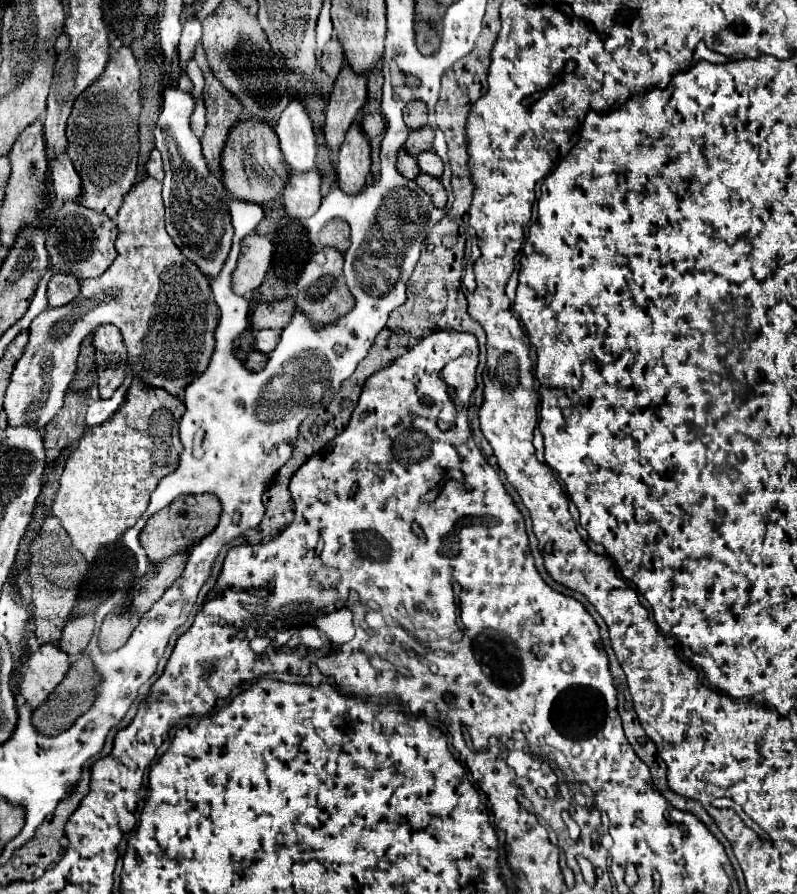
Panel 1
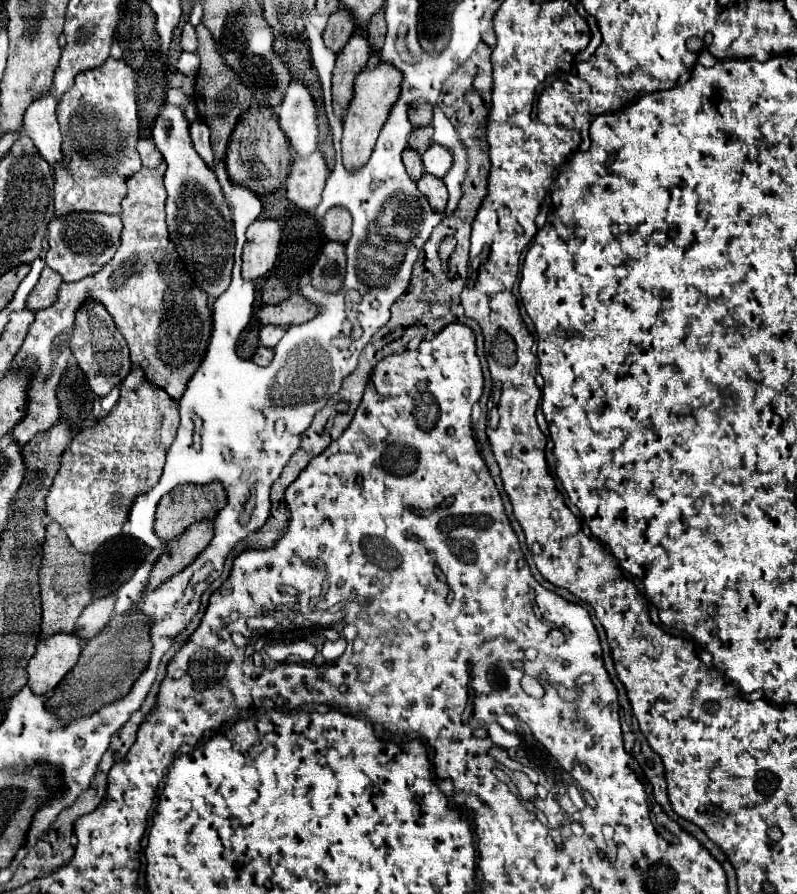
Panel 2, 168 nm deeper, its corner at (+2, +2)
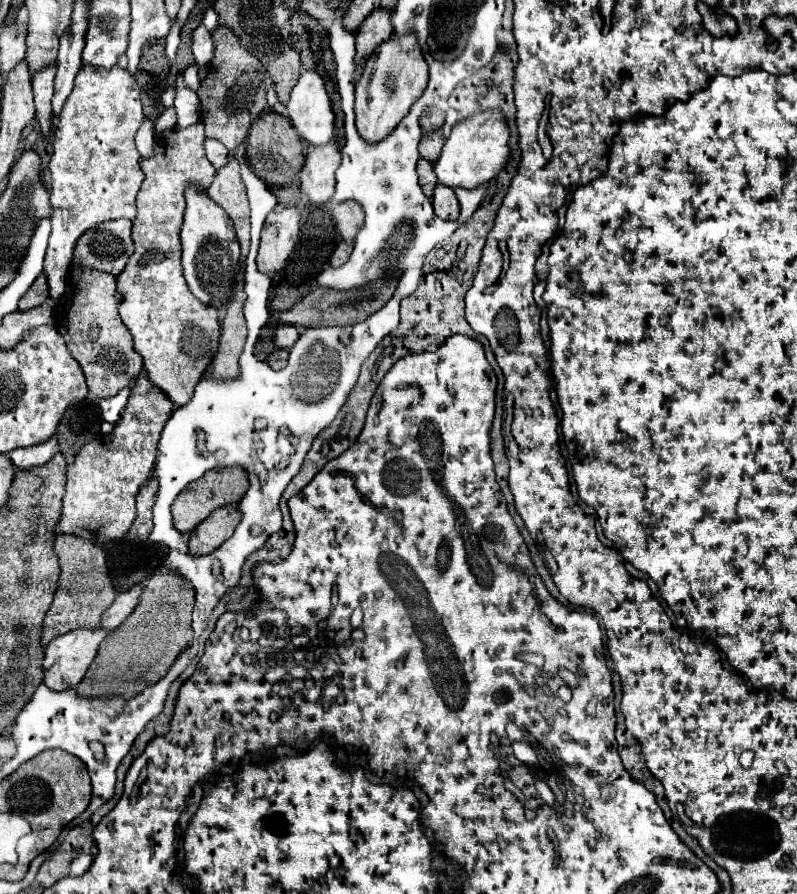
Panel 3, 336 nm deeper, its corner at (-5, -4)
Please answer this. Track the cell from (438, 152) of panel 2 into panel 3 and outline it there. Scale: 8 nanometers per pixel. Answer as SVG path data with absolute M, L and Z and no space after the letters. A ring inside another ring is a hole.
M490 110L488 114L472 114L472 118L460 120L452 128L452 134L442 148L442 154L434 164L438 182L450 188L456 188L456 186L476 188L480 184L486 184L508 162L508 156L510 156L508 138L510 138L510 132L504 122L504 116L496 114L494 110Z

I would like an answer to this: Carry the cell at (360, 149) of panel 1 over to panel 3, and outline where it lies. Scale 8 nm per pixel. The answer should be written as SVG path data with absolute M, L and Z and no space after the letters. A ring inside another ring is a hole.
M392 34L384 44L380 44L380 48L374 50L374 54L368 58L368 62L362 68L360 80L356 82L354 112L356 112L358 134L368 144L376 144L384 140L408 114L410 106L420 98L426 82L428 82L428 66L416 36Z

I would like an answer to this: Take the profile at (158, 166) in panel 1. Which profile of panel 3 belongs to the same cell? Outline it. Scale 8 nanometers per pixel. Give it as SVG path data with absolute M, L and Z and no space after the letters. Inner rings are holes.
M150 120L144 122L144 126L140 126L138 134L136 134L136 148L140 152L142 158L150 158L154 152L154 124Z

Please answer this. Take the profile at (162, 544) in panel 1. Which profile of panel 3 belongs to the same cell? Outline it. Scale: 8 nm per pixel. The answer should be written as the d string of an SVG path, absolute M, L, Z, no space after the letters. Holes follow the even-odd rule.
M224 468L224 470L210 470L204 478L188 484L184 492L174 500L172 504L172 518L174 518L174 528L178 532L192 532L204 518L208 518L216 508L238 504L242 496L248 490L248 478L244 470L240 468Z

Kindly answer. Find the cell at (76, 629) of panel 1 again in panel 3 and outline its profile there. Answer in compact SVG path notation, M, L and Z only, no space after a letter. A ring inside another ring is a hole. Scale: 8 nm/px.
M132 586L128 592L120 594L110 606L108 610L102 614L102 620L100 620L100 628L112 632L116 630L124 618L128 618L128 614L136 608L136 602L138 602L138 596L142 592L142 586Z

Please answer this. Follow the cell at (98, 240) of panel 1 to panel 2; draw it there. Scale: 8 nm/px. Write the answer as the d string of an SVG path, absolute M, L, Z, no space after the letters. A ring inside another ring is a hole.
M73 212L65 218L53 218L49 224L49 250L45 254L45 264L61 274L63 282L77 282L85 276L97 274L105 262L115 256L121 238L121 216L111 214L91 214L91 212Z

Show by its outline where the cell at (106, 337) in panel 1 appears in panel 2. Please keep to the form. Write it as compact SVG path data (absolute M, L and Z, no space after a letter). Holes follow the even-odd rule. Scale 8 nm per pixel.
M87 298L81 304L81 308L77 310L75 330L73 330L69 346L71 346L71 352L73 352L79 368L87 376L89 388L97 396L105 396L113 386L119 386L131 370L129 348L127 348L127 342L125 342L123 334L117 330L115 322L109 316L109 312L105 310L105 306L97 300L93 300L93 298Z

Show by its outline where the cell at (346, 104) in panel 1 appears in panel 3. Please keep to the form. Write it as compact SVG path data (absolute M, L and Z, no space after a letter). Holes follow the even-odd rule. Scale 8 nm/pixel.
M384 8L374 10L356 32L356 66L364 66L364 62L372 56L372 52L392 36L390 12Z

